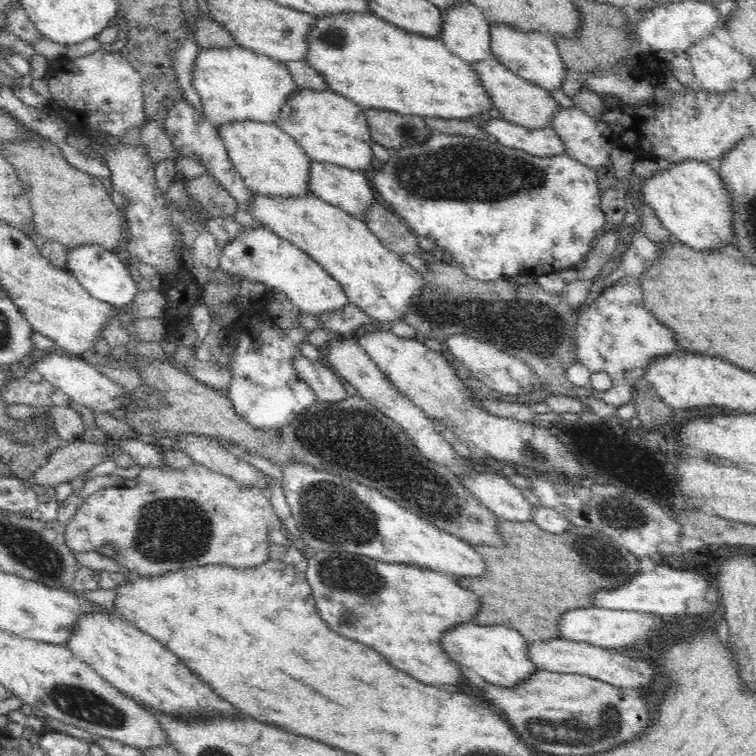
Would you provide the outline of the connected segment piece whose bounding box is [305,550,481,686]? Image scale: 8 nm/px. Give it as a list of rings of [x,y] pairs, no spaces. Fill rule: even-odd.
[[[320,550],[314,552],[313,556],[306,561],[305,577],[311,586],[316,608],[322,620],[334,632],[344,634],[346,638],[358,640],[378,650],[388,664],[392,664],[396,670],[410,674],[420,682],[469,686],[470,683],[462,675],[458,663],[454,662],[441,647],[441,638],[451,626],[461,622],[474,622],[473,618],[481,605],[474,591],[444,573],[430,569],[422,570],[416,566],[376,562],[374,558],[366,558],[366,556],[350,554],[346,551]]]

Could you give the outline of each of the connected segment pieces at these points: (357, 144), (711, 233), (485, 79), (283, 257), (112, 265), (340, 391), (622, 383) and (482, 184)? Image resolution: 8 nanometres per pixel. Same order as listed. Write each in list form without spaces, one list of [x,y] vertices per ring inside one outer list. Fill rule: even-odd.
[[[330,88],[323,91],[312,89],[296,91],[289,101],[281,106],[280,114],[273,123],[286,131],[311,160],[330,162],[332,165],[361,171],[368,168],[374,157],[370,147],[373,138],[365,109]]]
[[[690,159],[670,163],[666,170],[656,172],[644,180],[639,192],[643,204],[647,204],[656,218],[678,238],[680,242],[696,250],[717,249],[734,244],[733,208],[731,193],[725,189],[718,171],[704,161]]]
[[[494,58],[473,62],[470,63],[470,66],[473,67],[475,73],[481,78],[481,83],[490,95],[493,106],[501,112],[504,120],[529,129],[551,127],[550,123],[554,113],[561,106],[550,96],[549,91],[528,82],[524,78],[520,78],[513,73],[512,69],[504,66]]]
[[[265,227],[245,228],[226,244],[219,255],[218,265],[223,272],[250,282],[261,282],[268,289],[283,292],[301,313],[329,313],[349,302],[341,284],[309,254]]]
[[[95,244],[69,247],[67,253],[66,270],[78,279],[90,296],[117,308],[124,308],[126,304],[134,300],[139,290],[136,283],[132,281],[132,277],[128,275],[126,265],[128,260],[117,257],[113,251]]]
[[[303,355],[293,360],[293,367],[300,379],[310,386],[314,391],[318,402],[340,402],[346,400],[348,394],[344,385],[323,361],[310,360]]]
[[[624,276],[610,287],[605,288],[601,295],[578,315],[577,333],[574,338],[576,348],[573,353],[576,355],[577,362],[586,366],[592,373],[606,372],[610,376],[612,388],[606,392],[595,391],[593,397],[616,409],[632,402],[636,383],[645,378],[645,368],[657,356],[664,356],[680,349],[684,351],[683,346],[677,343],[674,333],[643,305],[642,296],[639,277]]]
[[[431,134],[417,145],[388,150],[390,156],[374,170],[370,182],[379,202],[402,217],[416,236],[434,240],[432,251],[462,265],[470,277],[495,281],[516,275],[544,276],[574,268],[584,261],[594,240],[607,228],[609,220],[600,210],[598,179],[604,172],[592,169],[562,153],[540,157],[520,149],[502,146],[493,137],[462,138],[460,134]]]

